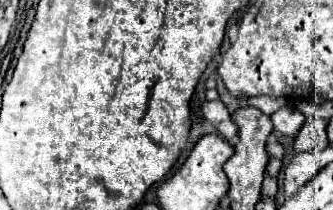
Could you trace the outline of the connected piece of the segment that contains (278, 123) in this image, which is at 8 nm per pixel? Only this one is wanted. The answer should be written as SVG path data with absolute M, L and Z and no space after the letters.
M286 106L276 110L272 116L272 126L276 132L280 132L282 136L296 136L300 126L304 124L304 114L300 110L296 110L294 106Z

